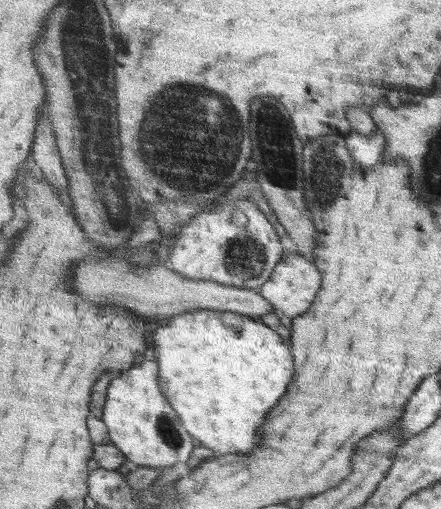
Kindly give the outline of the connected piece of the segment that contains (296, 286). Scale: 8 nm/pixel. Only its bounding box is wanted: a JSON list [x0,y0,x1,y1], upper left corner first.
[257,252,322,318]

